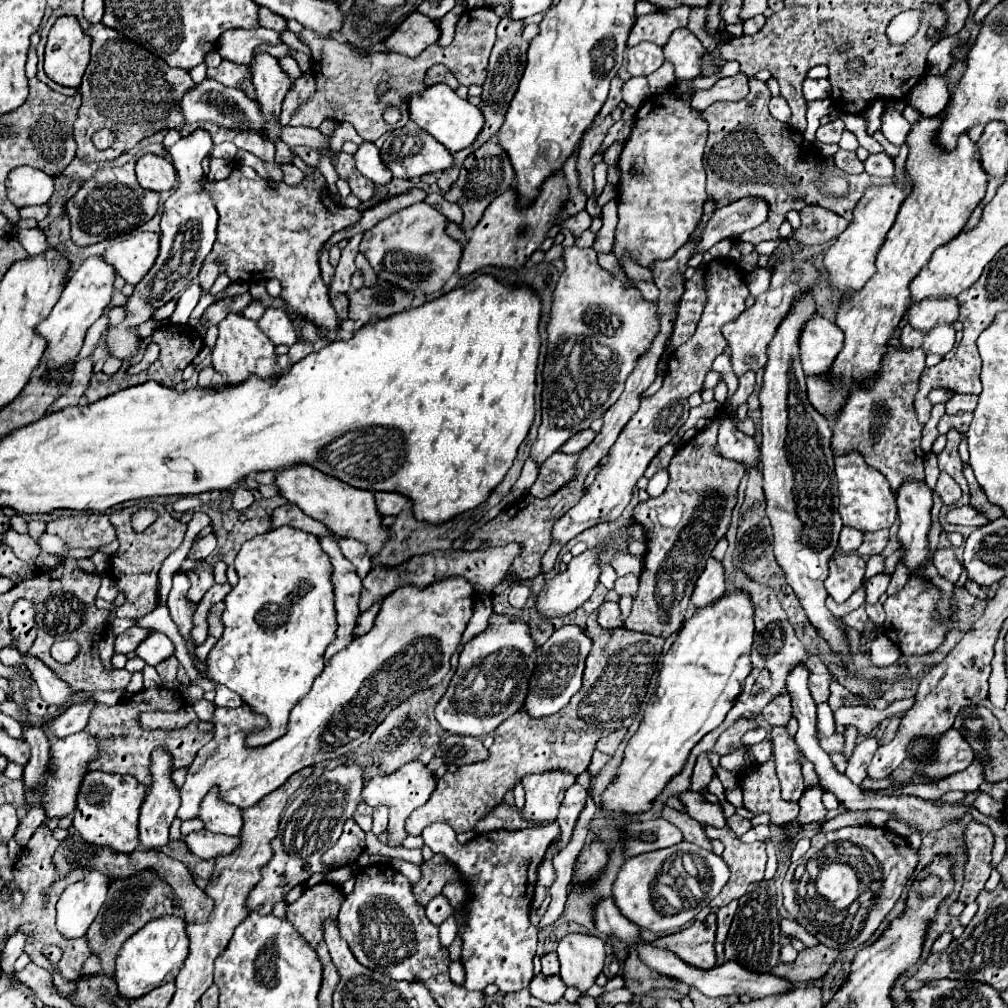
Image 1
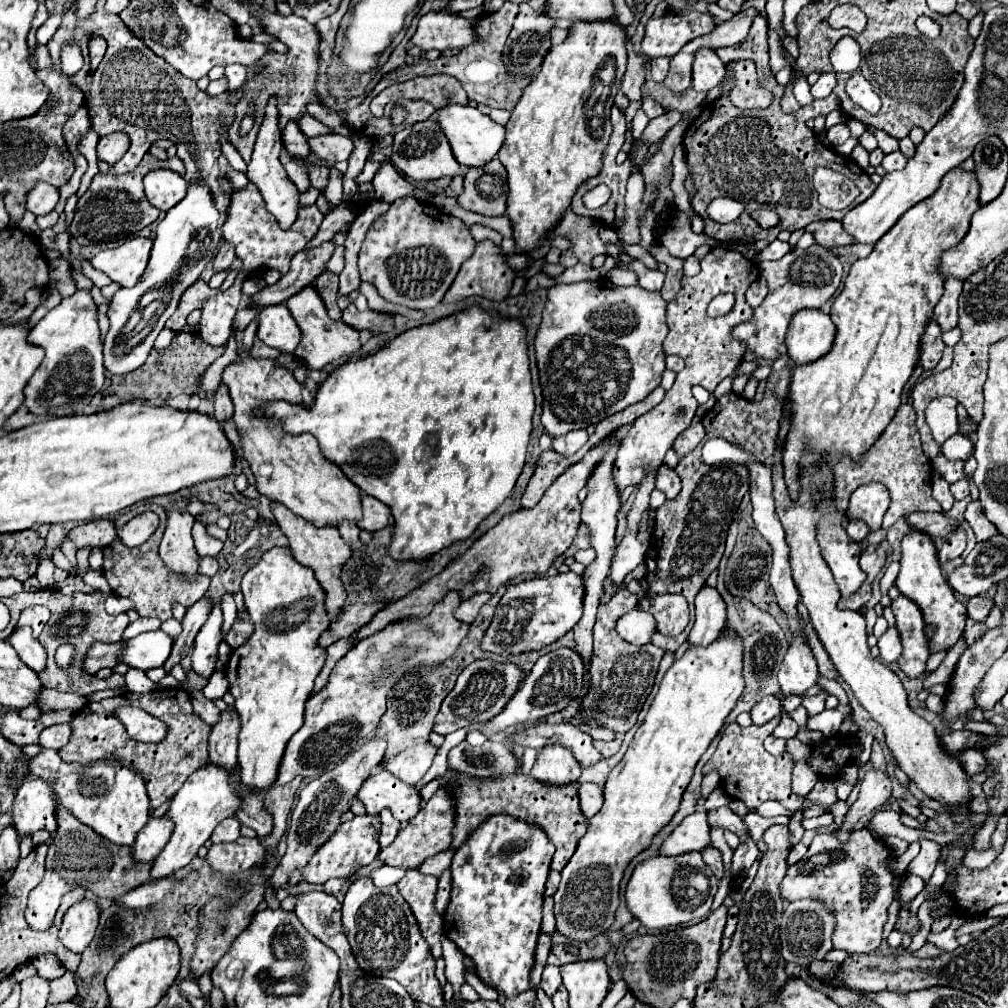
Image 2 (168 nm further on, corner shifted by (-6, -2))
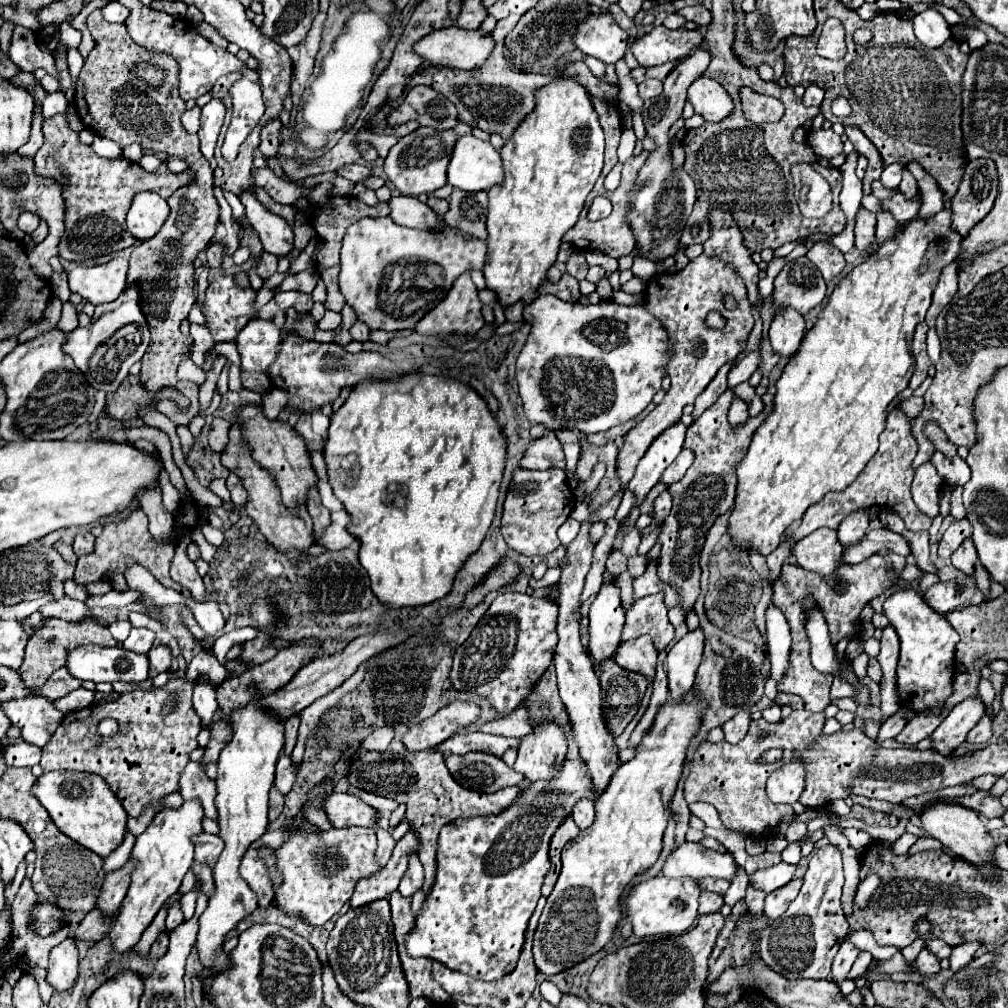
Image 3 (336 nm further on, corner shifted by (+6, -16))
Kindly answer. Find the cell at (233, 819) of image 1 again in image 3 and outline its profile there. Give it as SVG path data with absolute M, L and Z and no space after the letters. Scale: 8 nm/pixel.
M199 832L193 840L195 844L195 860L205 862L207 866L213 866L223 852L223 840L217 834L207 834Z

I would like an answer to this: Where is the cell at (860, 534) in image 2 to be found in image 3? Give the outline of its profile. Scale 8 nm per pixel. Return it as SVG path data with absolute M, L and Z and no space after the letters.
M861 508L861 510L855 510L851 512L839 526L839 542L843 546L847 544L857 544L865 532L867 532L867 526L869 526L869 512L867 508Z

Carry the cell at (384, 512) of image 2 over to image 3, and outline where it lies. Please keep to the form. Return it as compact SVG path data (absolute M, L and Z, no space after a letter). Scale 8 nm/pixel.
M345 510L331 512L331 524L327 526L327 530L321 536L313 534L315 544L319 544L327 550L347 548L351 542L355 542L355 538L351 538L351 534L347 532L347 524L349 524L349 514Z

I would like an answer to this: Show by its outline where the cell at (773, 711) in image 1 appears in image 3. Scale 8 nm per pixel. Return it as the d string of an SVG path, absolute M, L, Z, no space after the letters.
M737 712L731 720L727 720L727 724L723 724L723 732L725 732L725 740L731 744L737 744L739 740L743 740L743 736L747 734L749 728L749 712Z

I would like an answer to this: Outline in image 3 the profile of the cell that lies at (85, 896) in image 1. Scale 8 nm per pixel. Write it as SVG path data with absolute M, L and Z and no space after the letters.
M67 938L49 954L49 966L47 966L47 984L53 986L55 992L63 992L75 984L77 978L77 946L73 938Z

